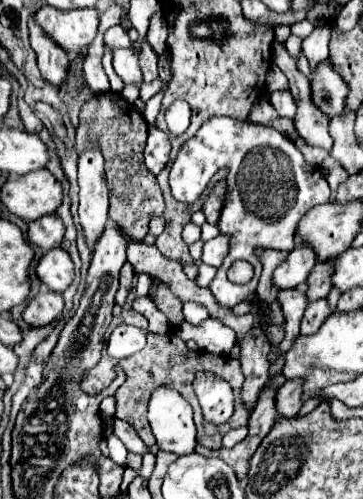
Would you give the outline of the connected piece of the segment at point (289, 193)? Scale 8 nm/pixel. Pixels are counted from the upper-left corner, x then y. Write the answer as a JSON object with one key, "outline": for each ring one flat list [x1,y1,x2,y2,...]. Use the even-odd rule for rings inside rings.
{"outline":[[214,117,214,119,208,119,204,123,204,127,196,133,196,137,186,141,182,145,182,149,178,151,176,163,172,165,172,171,170,171,172,195,176,193,174,199,178,199,182,203,194,203,200,197,200,193,206,189,206,179,212,179,212,173,216,173,220,167,228,167,228,177,226,177,228,191,226,191,226,201,224,201,224,207,222,207,222,213,218,219,218,229,220,229,220,235,230,237,230,251,228,251,224,263,218,267,218,273,210,285,210,291,214,293,218,303,222,303,226,307,234,307,244,297,254,293,254,289,258,285,256,281,262,273,262,263,260,263,260,257,256,255,256,249,270,247,270,245,272,247,294,247,294,233,296,233,298,221,312,207,330,201,330,187,324,181,320,169,316,165,306,163,302,153,292,143,292,139,284,137,276,129,264,127,264,125,254,125,248,121,236,121,232,117],[238,259,244,259,254,267,254,277,246,285,234,285,226,279,226,271]]}

